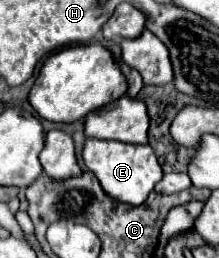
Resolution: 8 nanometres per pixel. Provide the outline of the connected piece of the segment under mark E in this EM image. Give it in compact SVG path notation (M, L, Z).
M87 139L83 149L83 159L87 169L95 173L101 187L107 195L121 203L141 205L153 187L161 181L163 171L161 165L149 145L131 145L121 141L103 141L103 139Z

